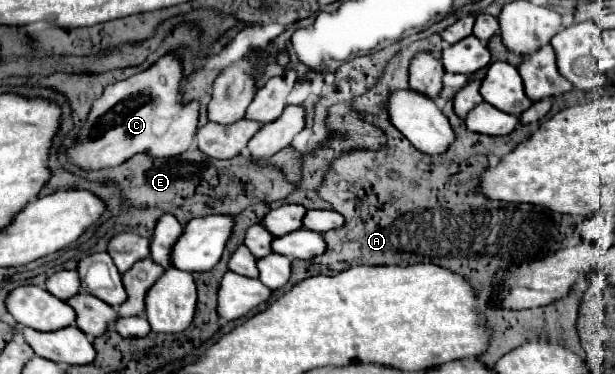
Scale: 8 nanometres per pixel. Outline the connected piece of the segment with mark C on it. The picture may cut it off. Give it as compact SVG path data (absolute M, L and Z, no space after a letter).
M169 51L149 69L113 83L93 103L89 119L79 133L77 145L69 149L69 157L85 169L115 167L135 153L147 151L155 157L177 157L193 143L199 125L199 101L181 101L183 63L179 51Z

